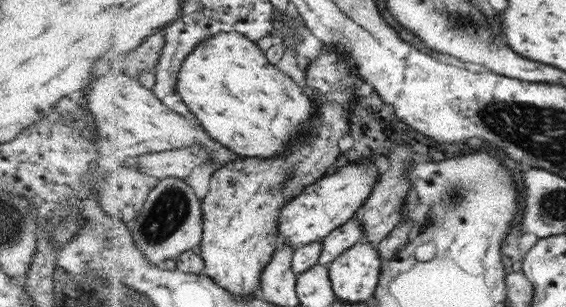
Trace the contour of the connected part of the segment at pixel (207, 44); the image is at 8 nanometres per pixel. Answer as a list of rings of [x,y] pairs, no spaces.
[[[235,31],[215,34],[215,36],[211,36],[211,38],[201,42],[191,52],[179,74],[179,92],[183,95],[183,99],[186,100],[191,112],[201,121],[201,125],[212,137],[243,157],[277,158],[277,156],[289,152],[293,146],[297,146],[297,143],[300,142],[300,137],[310,130],[312,121],[319,115],[316,102],[311,100],[311,96],[305,92],[305,88],[299,86],[296,77],[285,72],[279,65],[272,63],[268,53],[259,46],[258,41],[251,40],[247,35]]]

